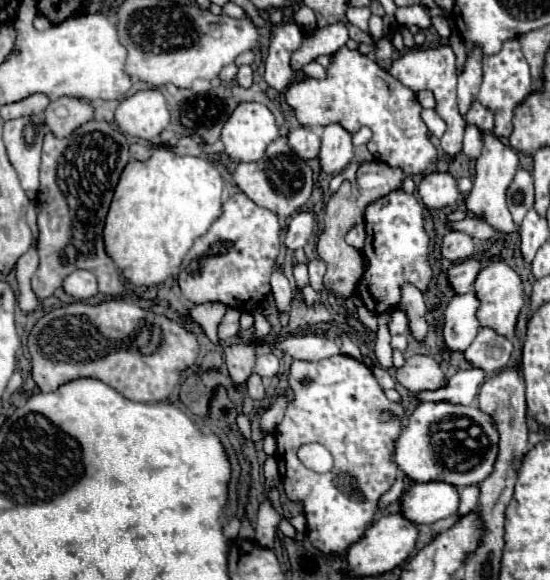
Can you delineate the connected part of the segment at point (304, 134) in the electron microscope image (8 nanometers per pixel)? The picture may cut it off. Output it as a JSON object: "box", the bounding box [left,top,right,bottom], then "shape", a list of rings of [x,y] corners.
{"box":[287,126,321,160],"shape":[[[297,126],[287,134],[287,144],[299,158],[311,160],[311,158],[317,158],[317,150],[321,146],[321,140],[313,130]]]}

